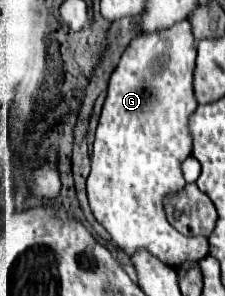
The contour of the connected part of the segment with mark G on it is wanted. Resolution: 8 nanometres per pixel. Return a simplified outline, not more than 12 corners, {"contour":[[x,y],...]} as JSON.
{"contour":[[188,21],[130,41],[92,145],[90,209],[128,255],[200,261],[186,185]]}

